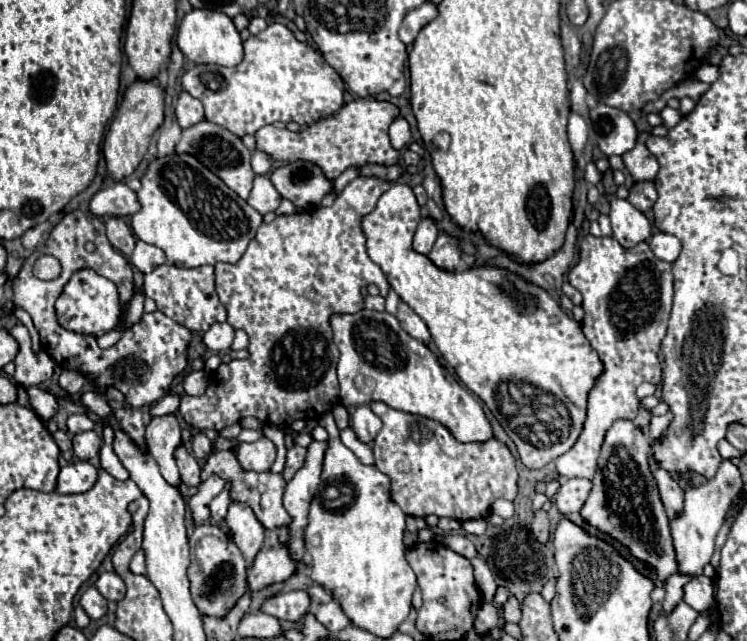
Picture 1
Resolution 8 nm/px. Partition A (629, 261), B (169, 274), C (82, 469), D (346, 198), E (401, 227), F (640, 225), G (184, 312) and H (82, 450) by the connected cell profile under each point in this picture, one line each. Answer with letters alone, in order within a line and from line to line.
A
B G
C
D
E
F
H

